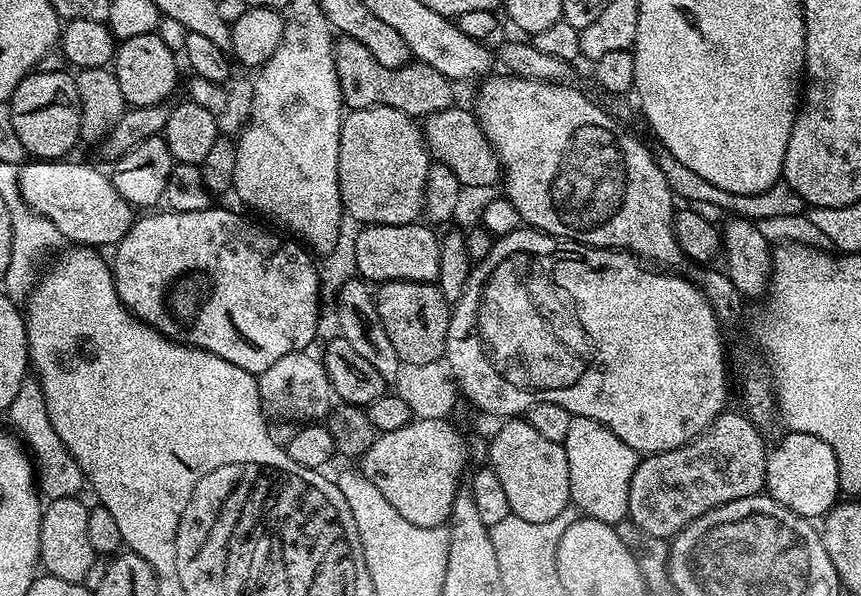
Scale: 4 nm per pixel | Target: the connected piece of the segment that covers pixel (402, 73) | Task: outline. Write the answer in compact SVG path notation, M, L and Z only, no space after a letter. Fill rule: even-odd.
M340 36L335 41L332 53L334 66L338 74L340 98L345 109L369 108L370 106L390 106L394 110L402 110L402 114L413 118L423 118L453 107L453 81L447 80L434 66L426 66L419 62L409 62L391 68L382 66L362 42L349 36Z

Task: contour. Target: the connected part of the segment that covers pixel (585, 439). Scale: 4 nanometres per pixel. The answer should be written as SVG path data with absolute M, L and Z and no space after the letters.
M581 416L572 417L563 446L570 466L571 503L587 519L613 526L621 523L628 515L630 482L638 463L638 453L626 446L626 442L615 436L605 424Z

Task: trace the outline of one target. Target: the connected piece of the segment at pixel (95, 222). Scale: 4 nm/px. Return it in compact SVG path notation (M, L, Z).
M29 159L19 165L20 193L38 214L50 218L65 241L76 246L115 246L132 229L134 209L114 190L107 171L99 172L88 164L71 164L71 159Z

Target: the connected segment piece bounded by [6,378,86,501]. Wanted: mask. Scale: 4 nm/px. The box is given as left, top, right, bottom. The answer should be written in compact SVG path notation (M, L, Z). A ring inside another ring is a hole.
M25 378L22 386L18 386L14 402L10 402L8 407L6 419L16 427L15 435L26 444L28 442L32 446L32 448L30 447L31 453L37 456L35 459L39 466L38 491L41 497L45 501L70 498L71 496L79 497L80 491L86 488L84 472L78 466L74 454L70 454L70 450L66 450L62 438L58 438L58 433L50 423L50 414L46 414L46 398L42 394L39 380Z

